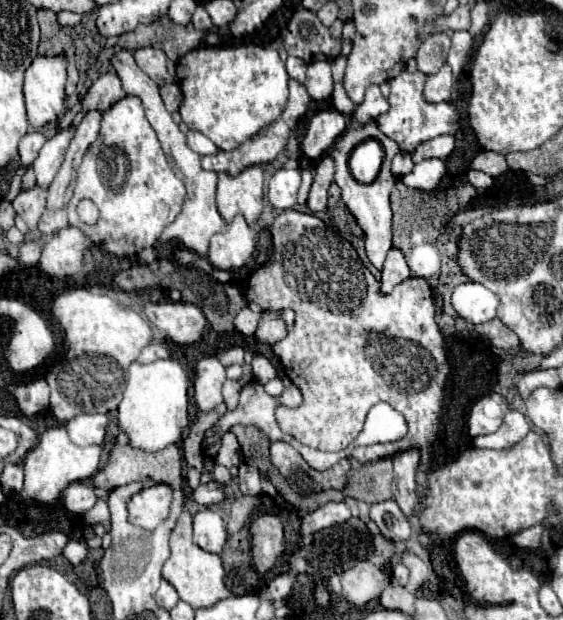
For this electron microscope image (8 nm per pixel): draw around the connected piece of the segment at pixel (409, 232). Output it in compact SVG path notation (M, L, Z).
M462 184L458 188L448 188L444 192L424 192L424 190L412 190L412 194L400 194L398 188L392 190L390 204L392 204L392 244L402 250L406 256L406 262L410 266L410 274L416 278L426 278L432 288L436 288L436 280L440 274L440 258L436 250L436 238L448 224L448 220L464 208L472 196L476 194L469 184Z

